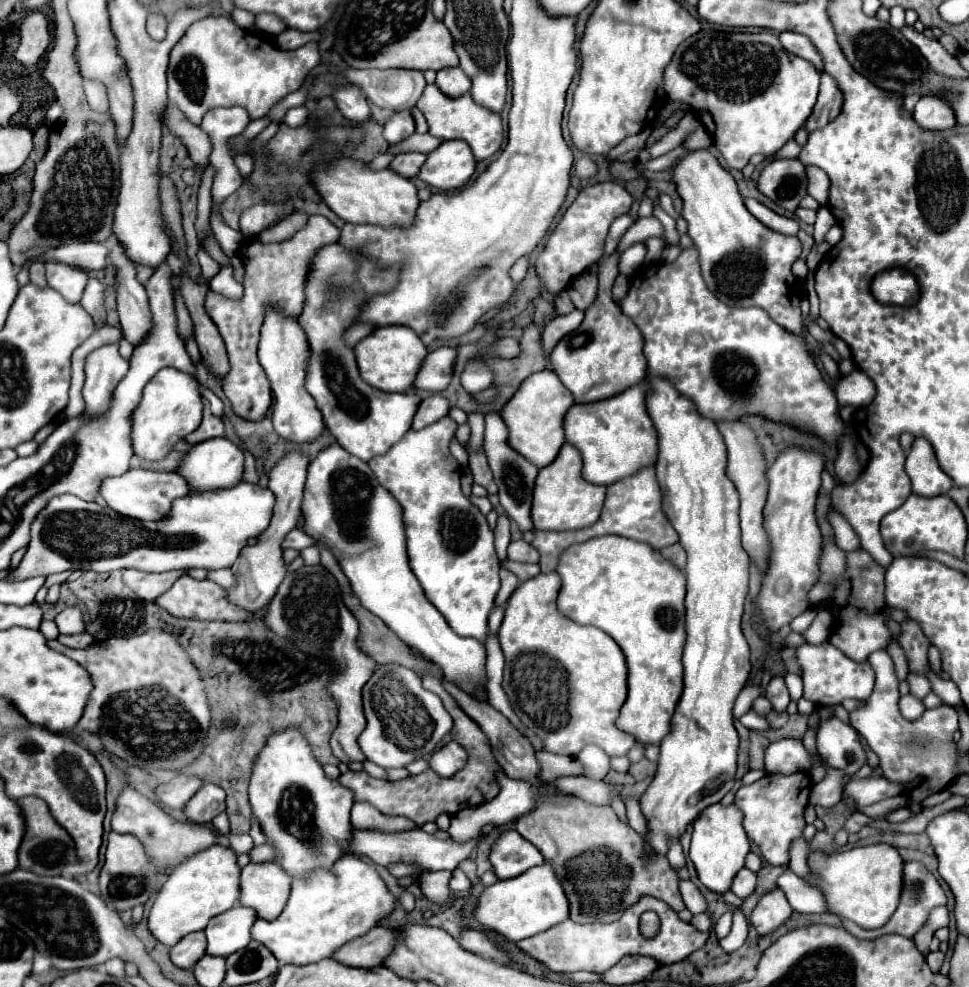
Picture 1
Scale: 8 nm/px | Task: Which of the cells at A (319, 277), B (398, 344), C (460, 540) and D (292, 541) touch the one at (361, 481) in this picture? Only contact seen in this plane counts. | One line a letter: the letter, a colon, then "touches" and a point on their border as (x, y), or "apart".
A: touches (349, 452)
B: apart
C: touches (409, 562)
D: touches (309, 534)

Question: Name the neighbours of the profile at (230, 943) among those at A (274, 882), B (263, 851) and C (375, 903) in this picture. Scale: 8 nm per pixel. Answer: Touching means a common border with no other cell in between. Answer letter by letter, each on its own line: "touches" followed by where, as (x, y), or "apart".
A: touches (250, 908)
B: apart
C: touches (250, 929)

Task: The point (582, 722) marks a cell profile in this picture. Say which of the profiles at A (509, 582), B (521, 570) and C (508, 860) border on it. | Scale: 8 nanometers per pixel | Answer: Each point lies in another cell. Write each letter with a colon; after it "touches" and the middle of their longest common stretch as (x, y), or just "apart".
A: touches (509, 596)
B: touches (530, 577)
C: apart

